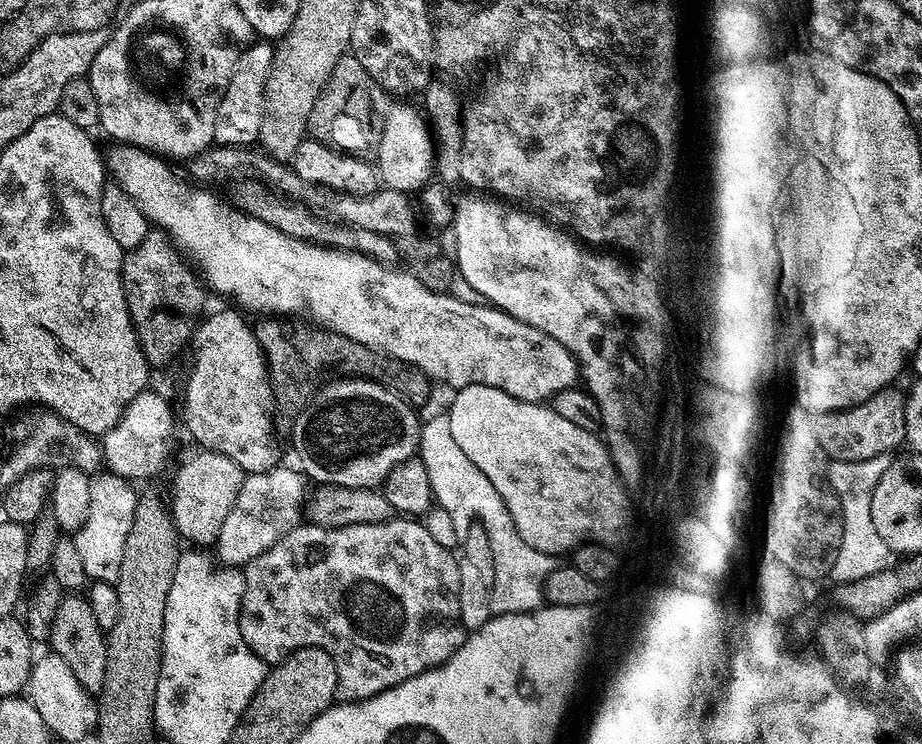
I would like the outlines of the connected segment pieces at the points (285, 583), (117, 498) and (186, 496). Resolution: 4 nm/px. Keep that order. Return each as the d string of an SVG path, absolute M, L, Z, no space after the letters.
M392 518L387 522L378 524L355 524L354 526L342 526L341 528L323 528L304 522L299 526L285 532L283 538L274 542L264 552L258 554L242 568L242 591L240 593L240 606L238 609L238 621L240 634L246 646L258 659L263 660L265 665L275 666L284 659L288 653L296 648L321 648L330 654L336 671L336 696L341 701L364 700L367 696L381 692L386 688L392 688L400 684L410 676L416 676L425 669L438 665L456 649L458 635L457 609L454 607L453 597L450 595L444 579L450 576L450 552L442 547L429 535L429 531L416 518Z
M102 472L95 475L89 486L87 516L82 525L74 532L73 542L82 560L87 579L115 583L122 562L122 551L126 534L133 524L133 514L138 499L135 488L120 475Z
M203 450L194 452L196 453L177 470L176 477L172 480L170 511L176 534L181 541L188 543L189 540L192 543L189 545L192 546L212 546L222 530L222 522L236 501L246 474L225 455Z

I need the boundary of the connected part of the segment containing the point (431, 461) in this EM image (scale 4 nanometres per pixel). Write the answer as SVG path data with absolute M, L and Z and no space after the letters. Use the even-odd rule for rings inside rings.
M447 419L428 420L425 424L423 421L419 425L418 458L426 466L428 481L432 487L432 495L439 507L444 508L445 511L451 514L473 512L480 519L480 524L484 527L484 536L488 539L488 552L492 555L490 568L530 568L528 576L518 576L516 578L514 596L510 594L510 612L529 612L533 608L541 607L541 584L544 581L544 577L548 576L558 566L557 557L546 552L534 550L534 546L522 542L520 535L513 531L512 522L500 495L494 490L494 486L490 486L490 478L486 478L486 474L482 474L482 470L478 470L478 466L474 466L474 462L470 462L470 458L466 458L466 454L462 454L462 449L459 448L458 442L454 442L454 438L450 434Z

